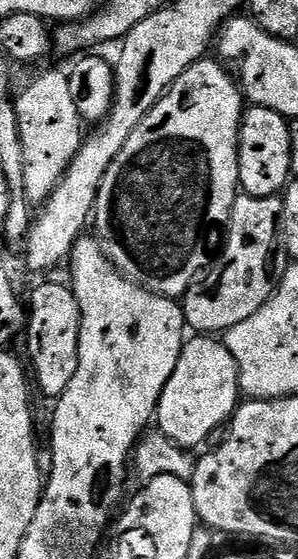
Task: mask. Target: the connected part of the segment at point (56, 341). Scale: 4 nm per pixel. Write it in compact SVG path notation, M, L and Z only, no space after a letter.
M67 284L64 285L40 285L32 293L32 309L30 305L30 312L26 317L26 332L28 331L28 357L32 360L31 372L34 374L34 381L40 384L40 389L45 393L49 399L55 399L61 397L66 391L66 387L70 387L70 379L74 379L74 371L78 371L78 343L80 342L80 308L76 302L76 296L72 294L71 288Z

